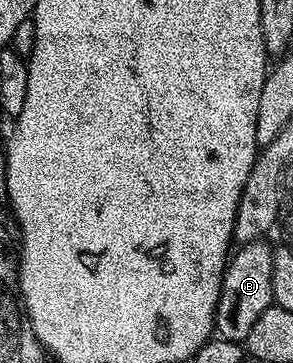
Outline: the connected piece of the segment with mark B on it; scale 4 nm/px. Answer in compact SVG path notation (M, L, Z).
M266 239L254 240L234 249L223 271L223 285L215 311L215 332L224 340L246 341L253 322L275 304L273 294L273 248Z

